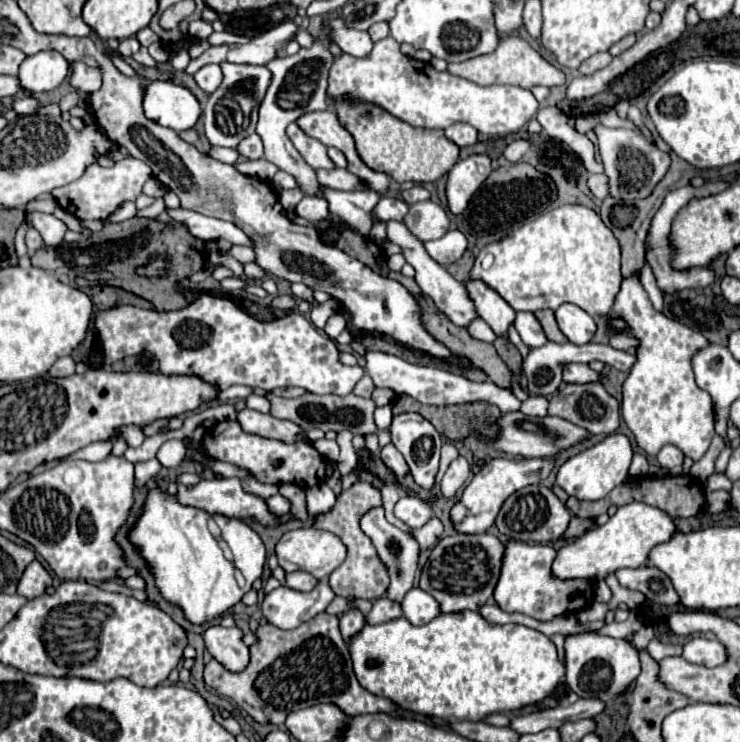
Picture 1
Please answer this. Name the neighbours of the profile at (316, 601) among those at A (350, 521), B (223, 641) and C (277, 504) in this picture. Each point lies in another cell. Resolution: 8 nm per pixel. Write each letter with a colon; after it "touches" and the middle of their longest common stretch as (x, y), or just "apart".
A: touches (331, 587)
B: apart
C: apart

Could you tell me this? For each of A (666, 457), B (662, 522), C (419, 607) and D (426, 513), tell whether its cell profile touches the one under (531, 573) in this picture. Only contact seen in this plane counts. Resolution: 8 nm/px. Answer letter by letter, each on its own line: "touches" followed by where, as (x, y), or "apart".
A: apart
B: touches (566, 578)
C: apart
D: apart

